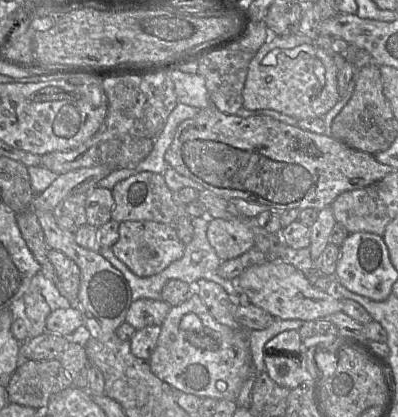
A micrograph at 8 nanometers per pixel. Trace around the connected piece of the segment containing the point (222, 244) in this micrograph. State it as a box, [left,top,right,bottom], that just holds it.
[207,218,255,261]

